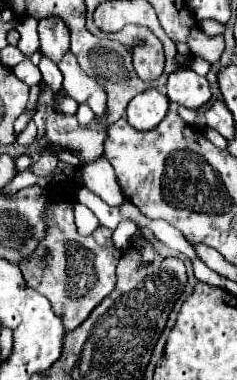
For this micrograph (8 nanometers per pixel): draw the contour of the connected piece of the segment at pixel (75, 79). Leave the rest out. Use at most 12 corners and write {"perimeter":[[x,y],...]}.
{"perimeter":[[77,58],[61,60],[63,90],[87,104],[99,120],[107,116],[107,92]]}

